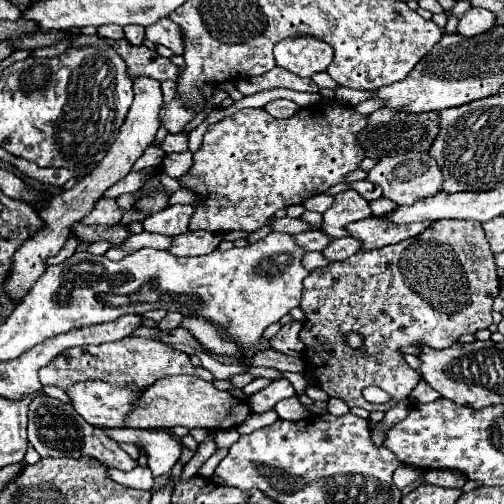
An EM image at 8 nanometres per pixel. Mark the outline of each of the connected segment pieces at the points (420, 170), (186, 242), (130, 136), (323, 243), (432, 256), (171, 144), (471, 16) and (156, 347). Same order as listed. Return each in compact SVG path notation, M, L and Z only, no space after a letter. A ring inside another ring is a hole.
M405 153L405 155L385 157L369 171L367 179L381 185L383 197L395 201L397 205L413 205L415 201L437 195L443 189L441 167L429 153Z
M187 231L187 233L181 233L181 235L173 237L173 247L169 249L169 253L177 255L177 257L209 255L209 253L213 253L219 247L221 239L223 239L221 233Z
M137 77L133 83L133 105L127 113L125 125L121 127L121 133L117 137L117 141L111 145L107 157L101 161L101 165L97 165L87 177L83 177L83 181L79 181L73 189L63 191L59 195L55 195L39 213L39 217L45 221L45 227L29 241L25 241L25 245L15 253L13 257L13 267L11 267L11 275L9 281L5 283L5 289L9 289L9 295L17 301L21 301L25 297L25 293L29 293L29 289L35 285L35 281L41 277L41 273L45 273L47 265L47 257L51 257L53 253L61 251L61 245L65 243L65 237L69 237L69 229L73 223L81 221L85 215L91 213L91 209L95 207L95 203L103 197L103 193L115 185L119 179L123 179L133 163L143 155L143 151L153 143L155 133L159 129L159 111L161 111L161 83L153 77Z
M321 229L317 231L307 231L307 233L299 233L295 235L295 239L299 241L299 245L303 245L307 251L321 251L325 249L333 239L327 237Z
M445 219L435 221L425 233L411 237L409 241L373 251L359 251L345 261L337 261L325 269L311 271L303 281L301 309L305 311L307 321L301 331L301 341L305 343L305 353L309 353L309 345L321 337L329 337L333 345L327 345L321 349L321 353L313 353L313 357L303 357L305 373L329 397L339 397L349 407L363 407L367 411L391 409L399 401L407 399L421 381L421 373L403 361L399 351L403 345L427 343L435 349L445 349L453 345L463 333L475 333L479 329L487 329L493 323L491 305L501 289L495 267L493 251L489 249L479 221ZM349 329L365 333L365 345L361 349L349 349L347 345L341 345L341 333L349 333ZM367 385L381 387L393 399L385 405L367 403L361 395L361 389Z
M169 133L161 147L165 153L181 153L187 149L187 137L189 137L187 133L177 133L177 135Z
M471 7L471 9L459 19L457 33L465 35L465 37L473 37L473 35L481 35L481 33L489 31L491 27L495 27L495 15L493 15L489 9Z
M125 337L103 345L73 347L61 353L57 359L53 359L49 365L39 369L41 383L55 385L59 389L65 389L65 385L73 385L73 381L89 381L89 379L113 381L113 385L141 385L145 389L153 385L153 381L169 375L197 375L201 379L213 381L211 371L191 365L189 355L145 337Z

